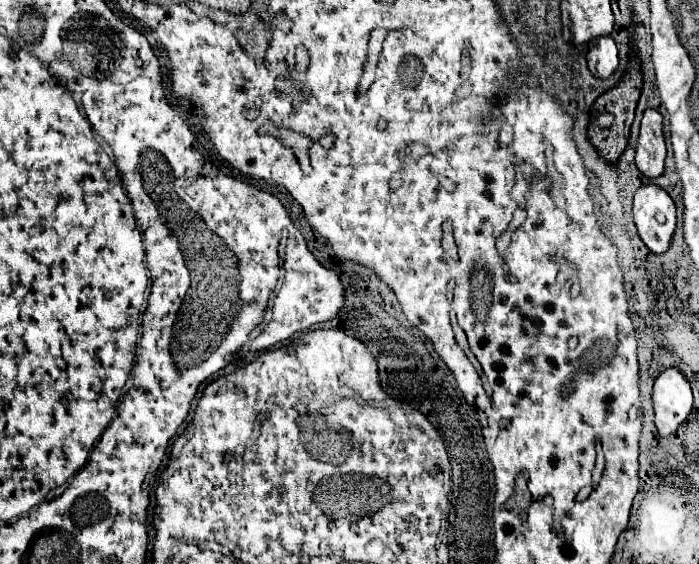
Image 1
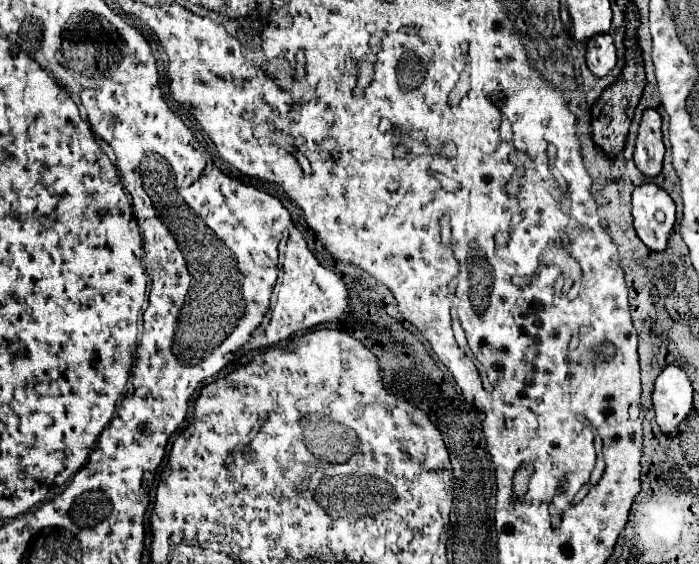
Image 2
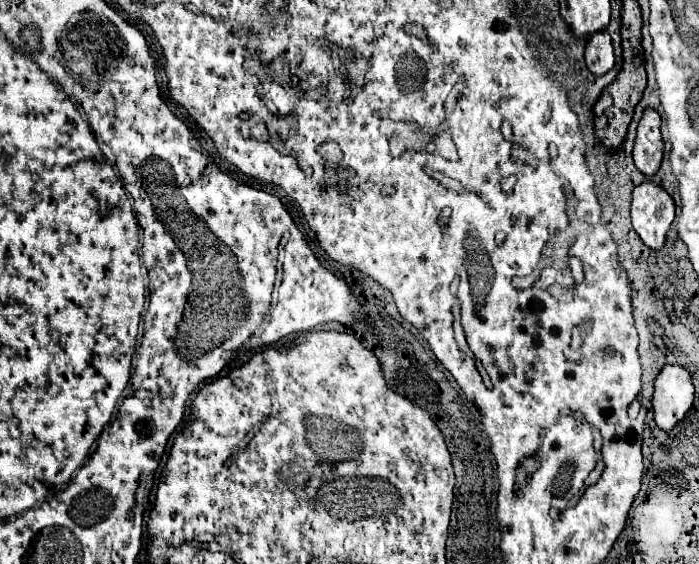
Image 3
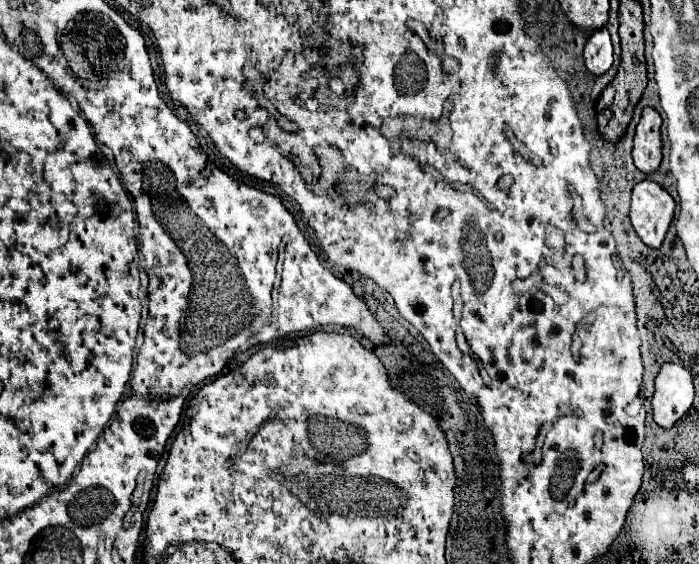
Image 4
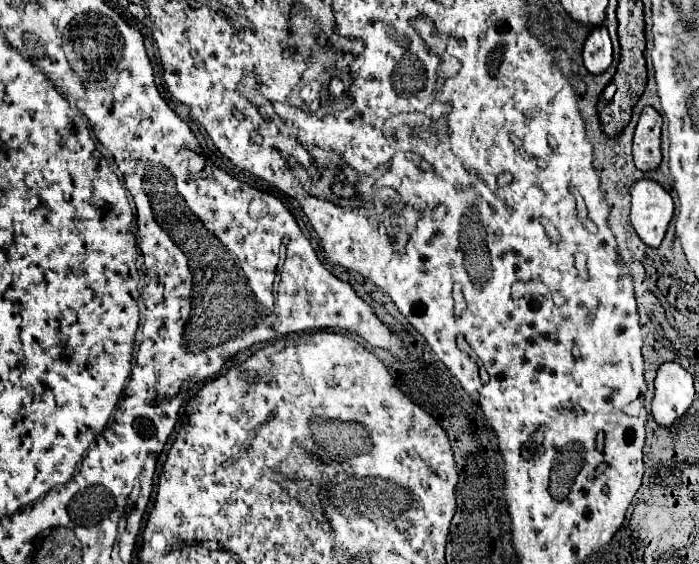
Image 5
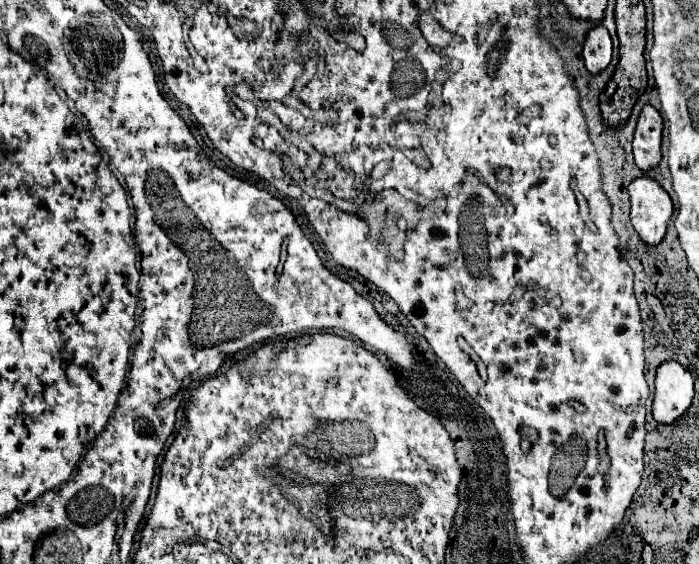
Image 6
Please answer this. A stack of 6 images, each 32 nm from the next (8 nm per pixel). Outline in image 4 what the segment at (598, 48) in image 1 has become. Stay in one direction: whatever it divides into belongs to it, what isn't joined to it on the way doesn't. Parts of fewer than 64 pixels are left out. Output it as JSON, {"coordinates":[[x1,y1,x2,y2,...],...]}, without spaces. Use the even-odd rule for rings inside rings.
{"coordinates":[[600,28,590,34,584,48,584,62,592,74,604,74,612,66,612,42,606,28]]}

